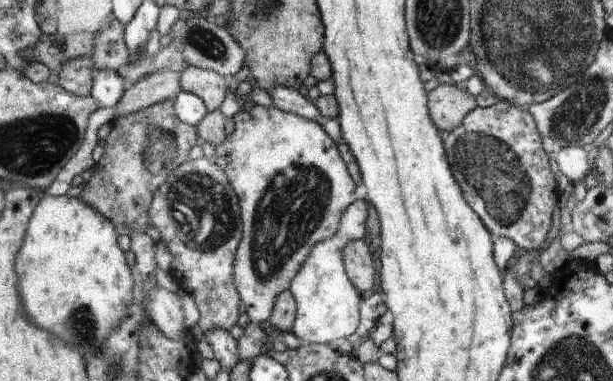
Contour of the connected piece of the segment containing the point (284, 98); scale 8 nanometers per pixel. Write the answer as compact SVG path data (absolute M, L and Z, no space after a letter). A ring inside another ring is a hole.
M277 86L268 93L272 105L286 112L299 114L304 118L321 121L316 104L303 97L298 90L285 86Z

